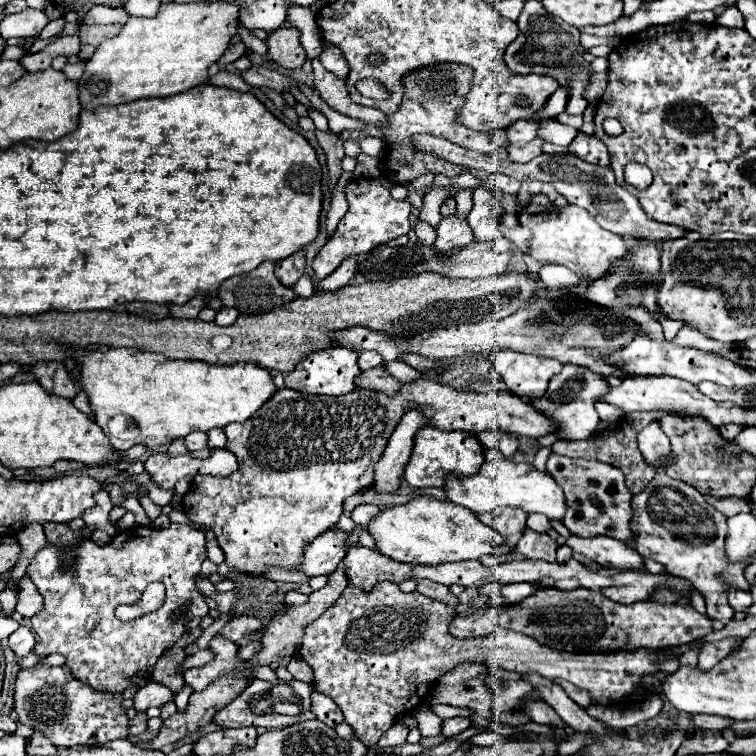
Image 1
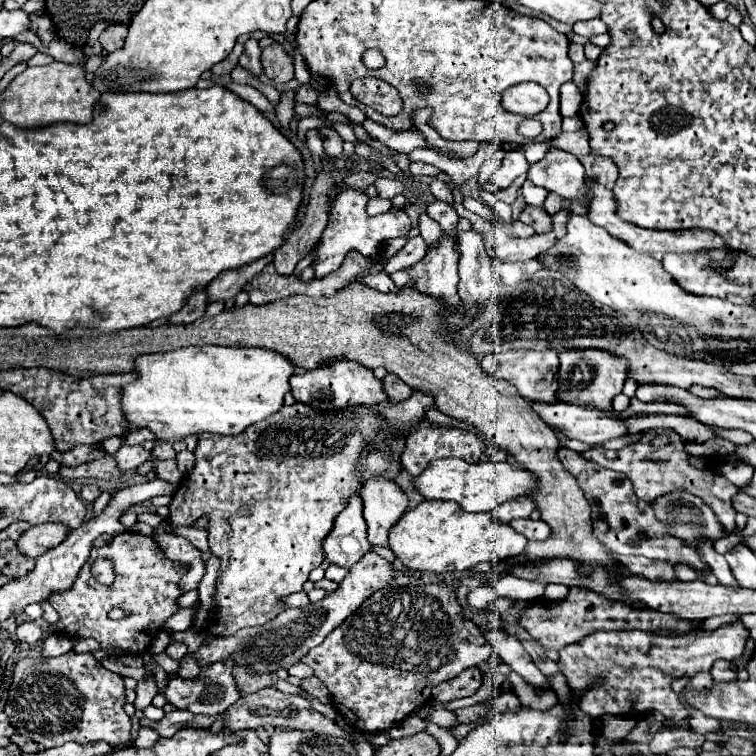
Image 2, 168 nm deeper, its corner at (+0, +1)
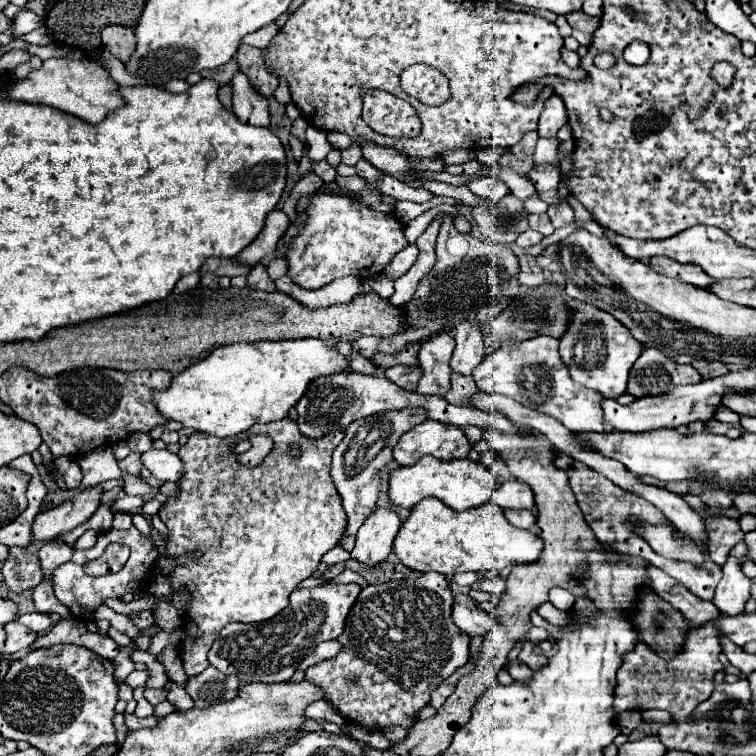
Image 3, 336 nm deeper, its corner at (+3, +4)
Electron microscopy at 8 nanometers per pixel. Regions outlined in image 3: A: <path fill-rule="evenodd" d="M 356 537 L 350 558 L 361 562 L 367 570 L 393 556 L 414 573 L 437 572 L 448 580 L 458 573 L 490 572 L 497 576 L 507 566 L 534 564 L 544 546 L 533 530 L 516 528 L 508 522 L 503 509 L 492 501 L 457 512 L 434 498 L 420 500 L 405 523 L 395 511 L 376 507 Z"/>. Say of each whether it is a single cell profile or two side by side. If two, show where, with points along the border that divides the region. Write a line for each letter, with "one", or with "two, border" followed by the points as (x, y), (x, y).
A: two, border (402, 523), (393, 540), (391, 551), (393, 555)

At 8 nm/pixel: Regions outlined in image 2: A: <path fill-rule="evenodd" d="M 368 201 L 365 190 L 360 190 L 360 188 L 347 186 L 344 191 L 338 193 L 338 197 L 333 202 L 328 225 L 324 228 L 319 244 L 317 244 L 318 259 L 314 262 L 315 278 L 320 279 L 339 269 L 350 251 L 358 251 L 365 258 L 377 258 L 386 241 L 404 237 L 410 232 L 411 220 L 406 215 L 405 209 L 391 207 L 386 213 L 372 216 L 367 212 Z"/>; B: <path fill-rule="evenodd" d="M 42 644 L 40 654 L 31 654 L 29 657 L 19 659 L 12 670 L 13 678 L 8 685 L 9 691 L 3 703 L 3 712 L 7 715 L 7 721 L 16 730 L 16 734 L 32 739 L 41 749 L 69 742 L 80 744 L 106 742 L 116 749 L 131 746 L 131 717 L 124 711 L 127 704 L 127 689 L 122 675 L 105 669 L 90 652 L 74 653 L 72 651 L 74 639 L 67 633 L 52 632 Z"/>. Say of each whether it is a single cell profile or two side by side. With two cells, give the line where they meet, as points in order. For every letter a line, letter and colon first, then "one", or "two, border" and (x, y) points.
A: one
B: two, border (71, 651), (69, 650), (50, 658), (41, 657), (37, 654)

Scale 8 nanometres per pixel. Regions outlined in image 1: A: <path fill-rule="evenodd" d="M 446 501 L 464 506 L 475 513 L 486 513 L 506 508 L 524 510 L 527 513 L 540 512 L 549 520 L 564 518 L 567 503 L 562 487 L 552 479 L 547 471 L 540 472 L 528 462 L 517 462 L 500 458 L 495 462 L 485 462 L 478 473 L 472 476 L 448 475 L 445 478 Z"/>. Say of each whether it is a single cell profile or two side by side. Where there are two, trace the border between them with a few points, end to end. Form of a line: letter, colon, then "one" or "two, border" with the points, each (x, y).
A: one

